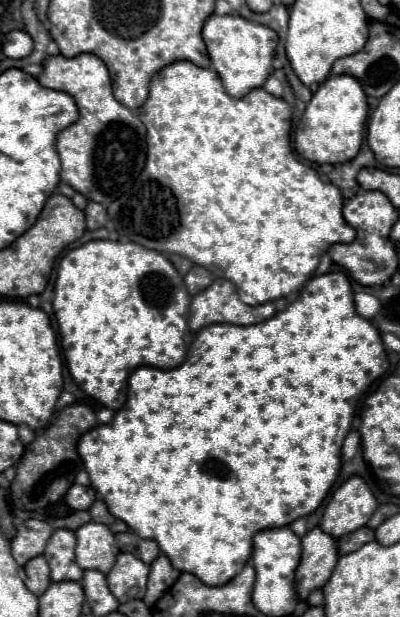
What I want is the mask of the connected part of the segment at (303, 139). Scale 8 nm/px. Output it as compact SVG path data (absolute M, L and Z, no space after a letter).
M329 76L319 90L313 94L311 102L301 116L295 130L295 150L301 158L317 164L337 164L349 162L357 156L365 134L367 122L367 96L361 84L353 76Z

